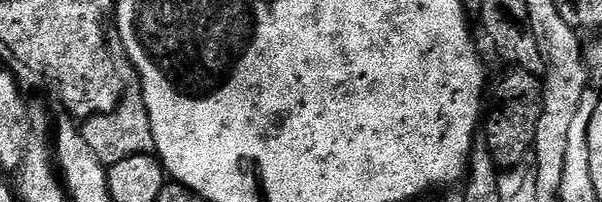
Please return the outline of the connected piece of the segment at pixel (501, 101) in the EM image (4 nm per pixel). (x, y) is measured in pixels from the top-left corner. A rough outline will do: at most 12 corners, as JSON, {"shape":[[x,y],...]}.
{"shape":[[516,69],[499,81],[485,144],[500,170],[528,160],[543,86]]}

